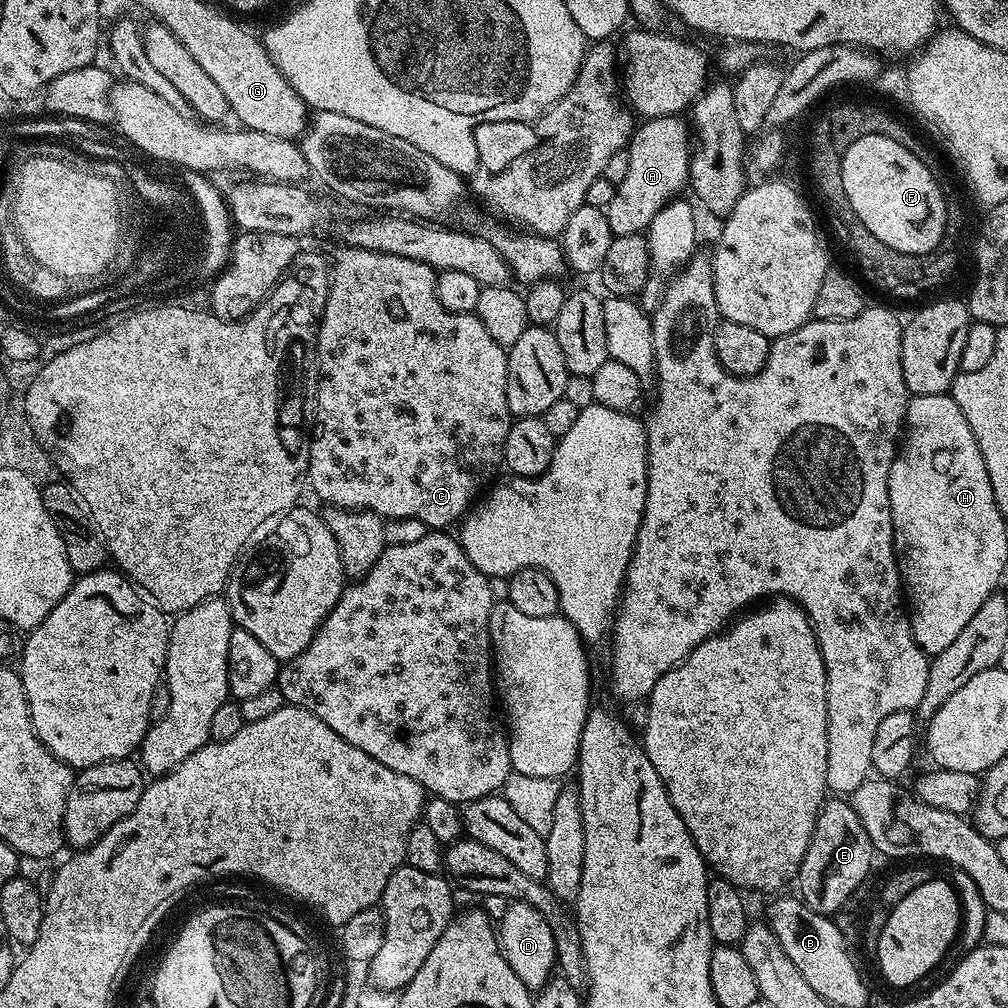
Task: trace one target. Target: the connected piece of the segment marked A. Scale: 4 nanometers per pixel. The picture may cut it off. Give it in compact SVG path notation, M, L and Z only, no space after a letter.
M663 116L653 120L644 120L643 123L633 131L631 140L628 141L626 149L630 158L630 167L626 169L626 178L616 185L614 199L606 209L610 230L613 236L639 236L650 226L655 218L667 204L681 195L680 192L689 187L688 167L692 161L693 137L690 135L690 124L687 119L680 116Z

